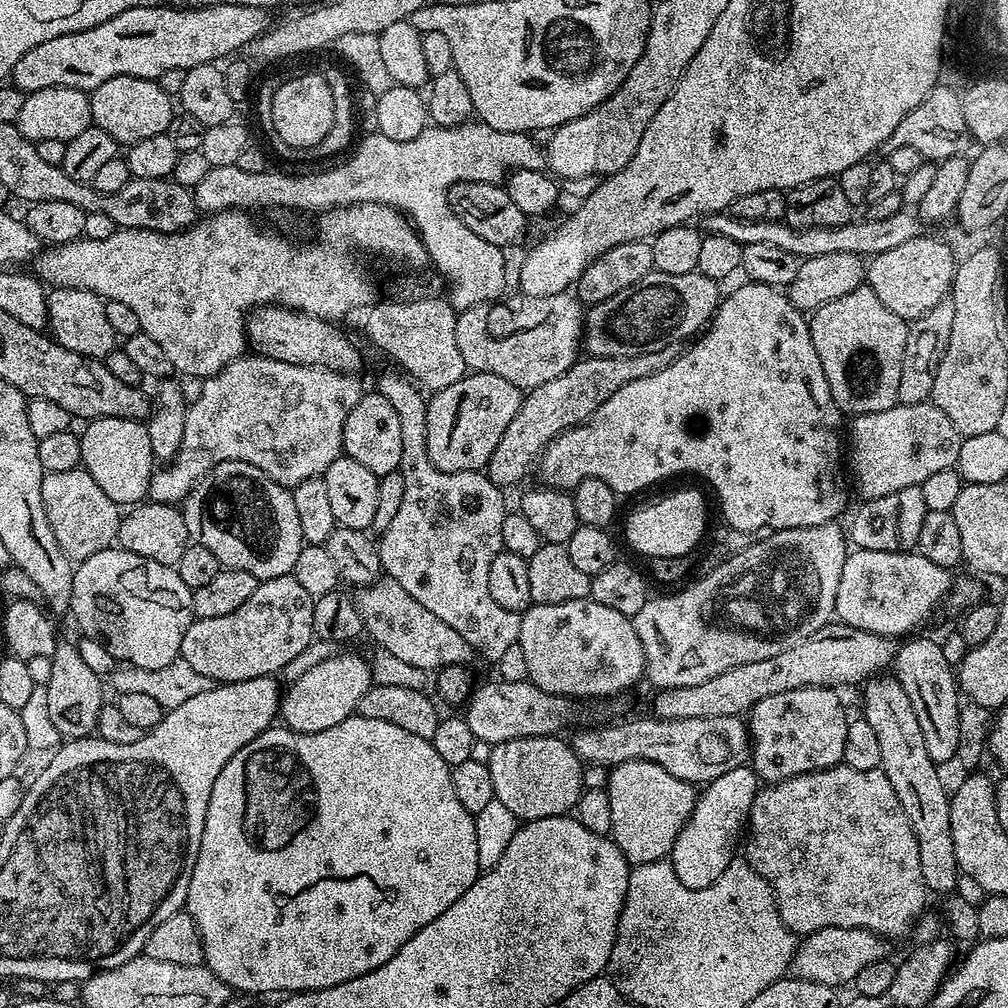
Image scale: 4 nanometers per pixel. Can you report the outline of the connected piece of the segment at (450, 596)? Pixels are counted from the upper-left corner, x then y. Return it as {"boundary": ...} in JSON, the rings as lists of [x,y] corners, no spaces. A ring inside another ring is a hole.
{"boundary":[[[403,371],[384,372],[374,384],[386,402],[398,414],[398,427],[402,433],[402,462],[398,471],[402,474],[402,506],[394,514],[390,526],[379,533],[380,566],[383,575],[394,578],[410,598],[414,598],[426,610],[430,610],[446,626],[458,630],[466,642],[470,642],[477,657],[485,656],[490,662],[501,658],[510,646],[520,639],[521,613],[506,610],[490,598],[490,562],[502,551],[502,522],[506,515],[501,485],[496,484],[483,471],[443,472],[428,457],[428,400],[425,393]]]}

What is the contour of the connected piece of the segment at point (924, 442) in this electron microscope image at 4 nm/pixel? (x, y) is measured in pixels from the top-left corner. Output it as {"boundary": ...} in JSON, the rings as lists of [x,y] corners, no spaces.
{"boundary":[[[929,401],[916,404],[901,404],[897,403],[896,406],[891,407],[890,410],[878,411],[875,414],[866,414],[855,417],[852,421],[850,428],[850,458],[848,457],[848,468],[850,471],[850,478],[852,481],[853,489],[859,494],[859,499],[873,500],[874,498],[886,497],[888,494],[894,494],[897,490],[919,487],[922,482],[937,471],[946,470],[955,467],[958,458],[958,450],[961,449],[962,437],[960,432],[954,429],[954,424],[950,421],[950,418],[946,417],[946,414],[940,407]]]}

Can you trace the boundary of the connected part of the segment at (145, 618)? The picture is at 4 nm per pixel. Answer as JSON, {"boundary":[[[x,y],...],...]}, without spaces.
{"boundary":[[[113,546],[79,561],[72,573],[71,615],[76,615],[83,635],[96,639],[118,662],[148,670],[161,669],[179,657],[182,638],[192,625],[192,589],[178,578],[175,567],[162,562],[150,562],[138,554],[130,554]]]}

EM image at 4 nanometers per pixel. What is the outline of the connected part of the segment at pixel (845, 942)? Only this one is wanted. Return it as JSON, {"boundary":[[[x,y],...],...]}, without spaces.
{"boundary":[[[823,928],[809,932],[796,945],[792,959],[791,975],[798,980],[813,980],[837,990],[843,984],[851,985],[858,978],[858,973],[870,962],[878,962],[889,955],[883,939],[870,930],[861,928]]]}

